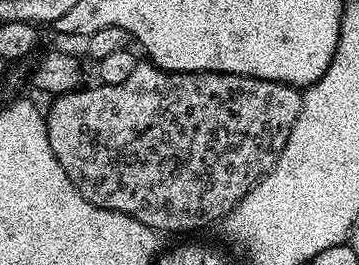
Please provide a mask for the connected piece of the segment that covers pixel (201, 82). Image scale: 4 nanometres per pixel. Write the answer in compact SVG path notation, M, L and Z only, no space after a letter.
M148 62L137 63L135 70L131 70L130 76L119 86L101 84L99 90L101 90L101 92L89 93L85 92L86 90L70 92L64 96L56 97L56 99L50 103L53 105L47 108L45 125L47 126L47 134L51 142L51 150L55 154L55 158L59 158L59 166L63 166L67 178L71 178L71 182L75 186L75 190L79 190L79 194L83 194L83 198L87 198L87 202L91 202L95 206L106 208L107 210L115 210L119 214L127 214L131 218L135 218L139 222L151 226L156 232L162 234L168 234L168 232L193 232L196 228L205 228L208 224L215 223L216 220L217 223L224 221L227 213L229 213L275 166L279 154L283 154L283 146L287 146L287 134L291 134L291 126L295 126L295 118L299 118L299 110L301 109L301 92L291 84L280 84L274 80L260 80L254 76L240 76L239 74L231 74L230 72L165 72L162 68L156 68L154 64Z

